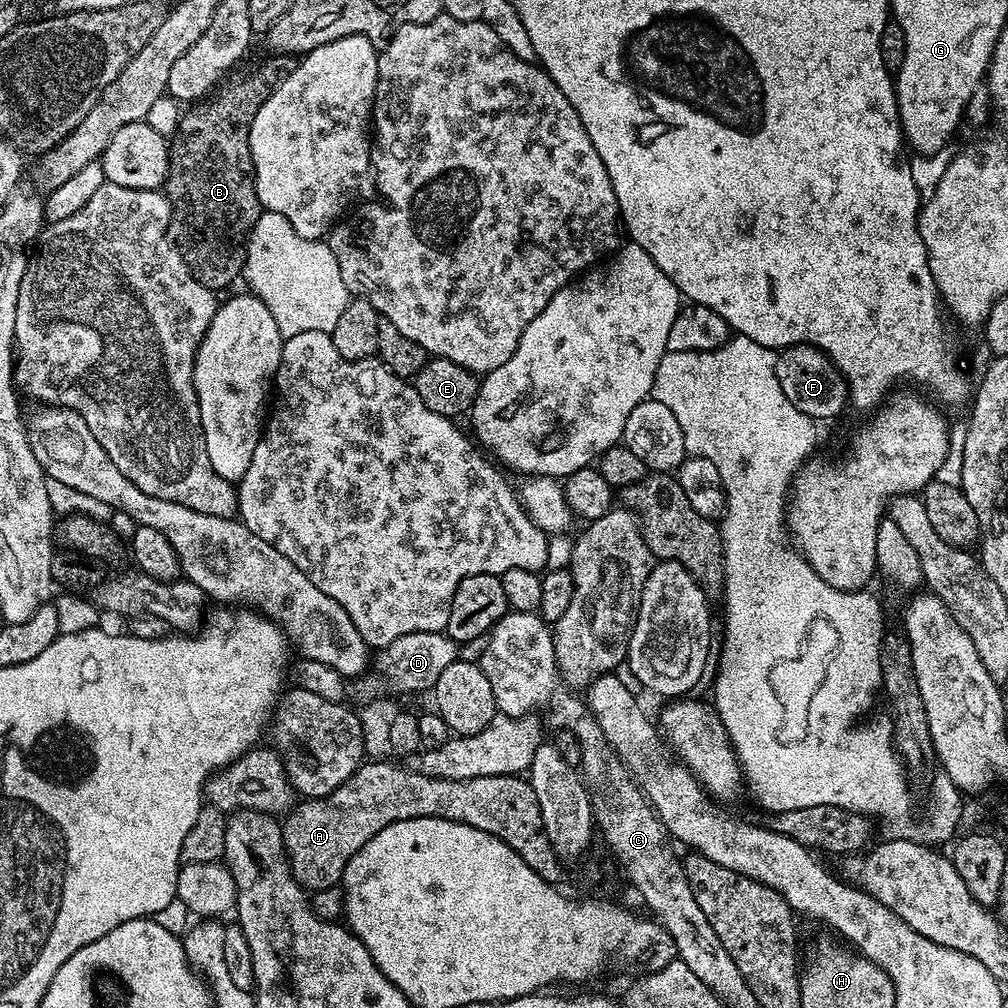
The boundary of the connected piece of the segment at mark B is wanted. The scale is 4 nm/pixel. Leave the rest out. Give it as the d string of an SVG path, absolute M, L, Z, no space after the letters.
M272 54L269 57L253 72L248 72L237 80L229 79L221 83L211 98L189 107L192 109L181 118L176 137L171 137L170 140L166 195L172 204L174 228L175 231L180 231L179 243L182 245L186 266L194 274L194 278L202 282L202 286L213 290L228 288L235 280L241 279L248 235L252 232L252 220L256 220L256 201L259 198L248 141L254 114L258 114L262 102L266 102L266 98L276 87L278 77L290 75L298 63L297 57L292 54Z

